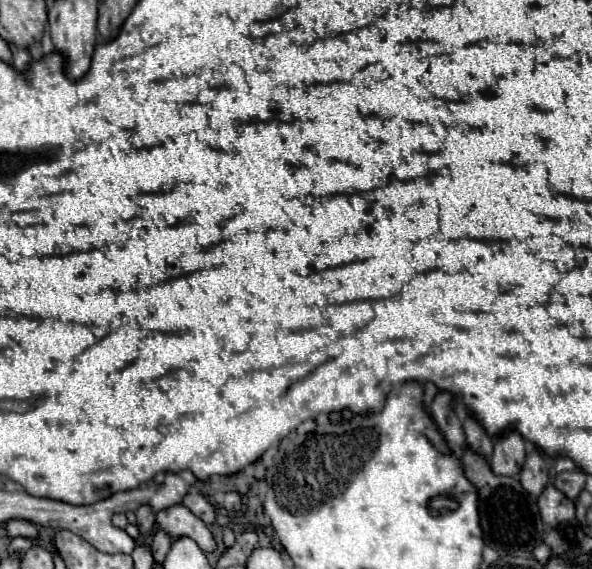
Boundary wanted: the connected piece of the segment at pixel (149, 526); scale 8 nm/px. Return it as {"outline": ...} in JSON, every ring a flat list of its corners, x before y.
{"outline":[[144,506,136,510,136,518,138,518,138,528,142,536,150,536,154,532,154,512,152,508]]}

